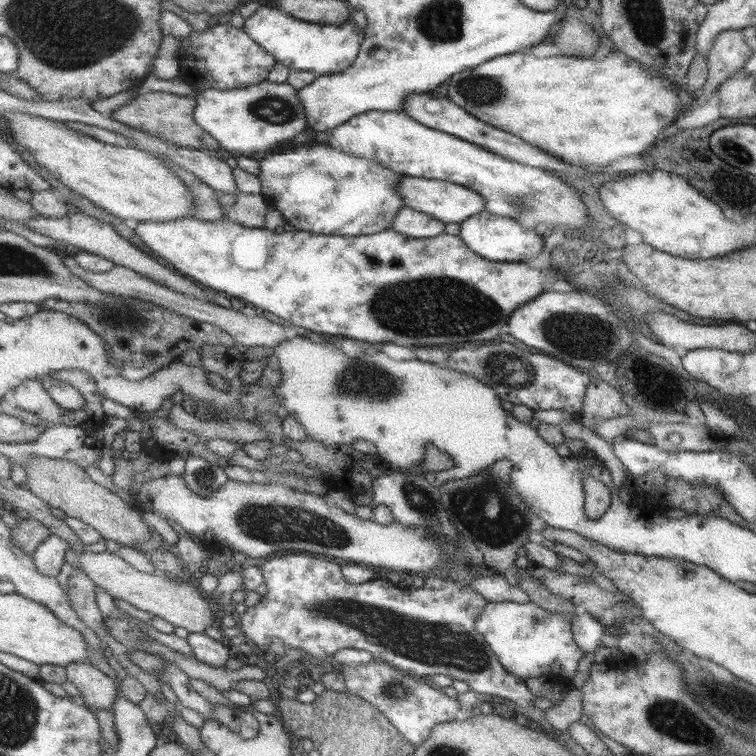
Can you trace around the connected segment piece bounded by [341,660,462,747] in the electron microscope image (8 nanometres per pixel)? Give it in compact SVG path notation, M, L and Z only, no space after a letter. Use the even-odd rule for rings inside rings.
M368 662L366 666L343 666L345 686L349 692L356 694L384 712L398 731L416 747L428 736L435 724L454 721L456 713L462 710L457 699L444 693L433 685L422 682L420 677L400 670L389 662Z

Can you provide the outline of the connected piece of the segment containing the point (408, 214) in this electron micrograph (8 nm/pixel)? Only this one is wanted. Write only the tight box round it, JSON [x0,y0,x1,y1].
[393,207,445,238]

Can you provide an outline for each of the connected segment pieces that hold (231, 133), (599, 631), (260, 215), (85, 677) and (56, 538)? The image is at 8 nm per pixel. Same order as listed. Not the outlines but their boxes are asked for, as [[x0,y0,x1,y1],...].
[[197,80,310,152],[569,609,605,657],[231,190,271,228],[67,662,120,710],[35,534,73,576]]

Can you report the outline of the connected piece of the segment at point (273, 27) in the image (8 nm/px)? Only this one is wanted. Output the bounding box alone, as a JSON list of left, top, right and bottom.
[244,5,367,76]

